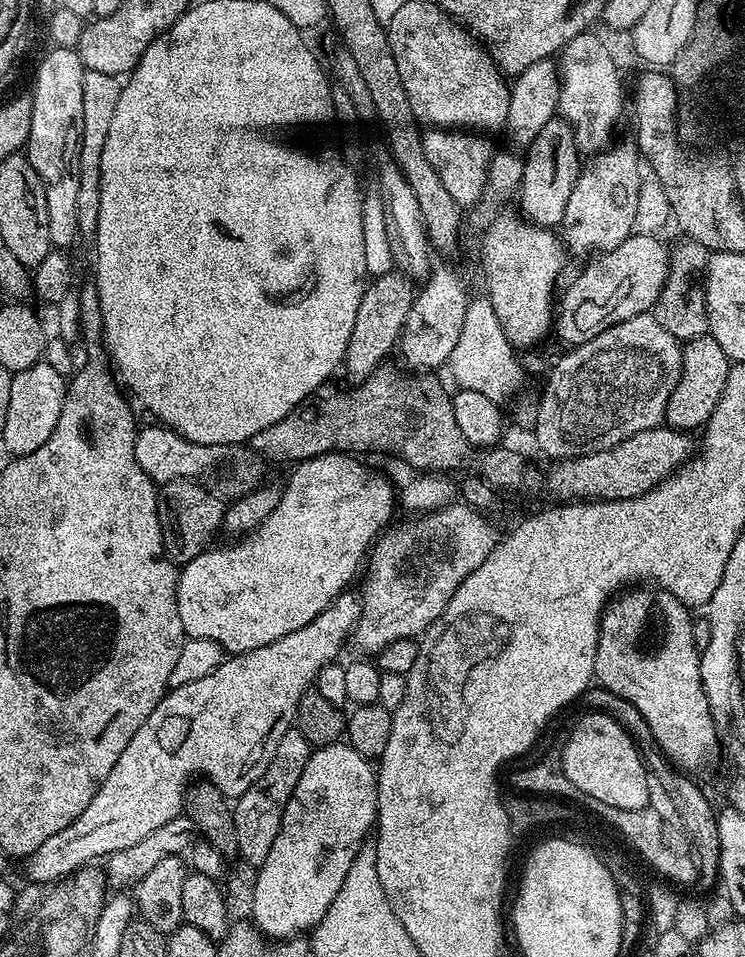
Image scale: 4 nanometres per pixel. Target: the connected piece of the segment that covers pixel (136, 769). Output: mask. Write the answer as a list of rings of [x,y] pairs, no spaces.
[[[345,590],[335,596],[326,610],[314,618],[314,622],[306,622],[302,630],[294,630],[294,634],[286,634],[266,646],[258,646],[258,650],[238,652],[229,655],[214,670],[214,674],[206,674],[206,678],[198,678],[194,682],[186,682],[182,686],[172,688],[156,703],[156,708],[138,726],[134,738],[130,738],[126,750],[114,762],[114,770],[106,774],[106,782],[90,798],[90,806],[66,826],[66,830],[58,830],[34,854],[26,857],[28,877],[31,883],[51,886],[71,876],[79,868],[87,867],[96,859],[107,858],[127,847],[142,842],[148,834],[153,834],[160,826],[166,825],[174,817],[181,815],[184,806],[184,791],[197,778],[218,786],[223,796],[238,798],[250,786],[254,786],[262,778],[266,766],[270,766],[274,750],[282,742],[282,734],[286,734],[296,723],[296,711],[299,700],[310,686],[315,685],[316,676],[337,659],[340,647],[349,643],[355,633],[356,623],[360,617],[360,596]]]

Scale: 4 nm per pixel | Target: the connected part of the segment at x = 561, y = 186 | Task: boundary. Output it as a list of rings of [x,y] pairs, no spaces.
[[[563,118],[546,122],[546,126],[542,126],[542,134],[534,138],[524,156],[524,173],[518,189],[519,211],[523,219],[540,228],[555,229],[560,225],[562,214],[566,214],[566,202],[570,202],[570,190],[574,190],[574,182],[578,182],[581,167],[582,153],[574,142],[572,127]]]

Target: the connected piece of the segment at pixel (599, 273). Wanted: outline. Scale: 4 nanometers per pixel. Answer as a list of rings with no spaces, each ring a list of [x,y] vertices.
[[[633,234],[626,238],[626,242],[622,242],[622,246],[618,246],[614,250],[610,250],[609,252],[605,252],[603,254],[597,255],[595,259],[591,262],[593,264],[588,264],[584,269],[580,272],[580,277],[577,278],[576,281],[573,282],[572,285],[569,286],[568,289],[564,292],[564,297],[559,297],[558,307],[554,312],[554,336],[557,336],[558,339],[561,340],[562,343],[568,344],[564,346],[575,346],[578,344],[585,344],[586,342],[590,342],[590,338],[594,338],[598,334],[602,334],[609,328],[610,326],[614,326],[618,322],[626,322],[630,318],[634,318],[635,316],[643,316],[645,314],[651,313],[653,309],[656,307],[656,303],[658,302],[658,294],[662,294],[662,286],[666,282],[666,278],[668,277],[670,271],[670,252],[669,249],[664,249],[664,244],[658,239],[655,235],[637,235]]]

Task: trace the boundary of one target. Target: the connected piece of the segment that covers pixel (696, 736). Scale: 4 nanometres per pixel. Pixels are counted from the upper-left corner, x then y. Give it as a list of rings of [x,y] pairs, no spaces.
[[[640,586],[635,590],[624,590],[608,601],[608,607],[600,615],[600,637],[596,651],[594,676],[599,687],[629,700],[638,708],[646,718],[646,724],[653,732],[655,742],[660,745],[661,752],[676,766],[684,761],[684,756],[700,756],[704,761],[712,762],[716,751],[719,753],[722,748],[702,686],[701,649],[694,646],[692,621],[686,605],[665,588]]]

